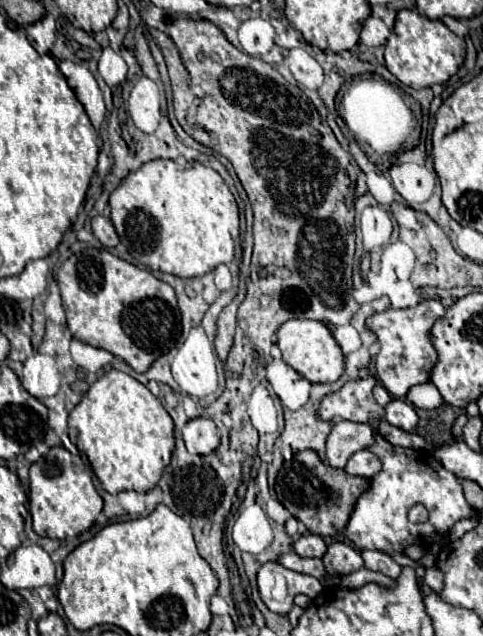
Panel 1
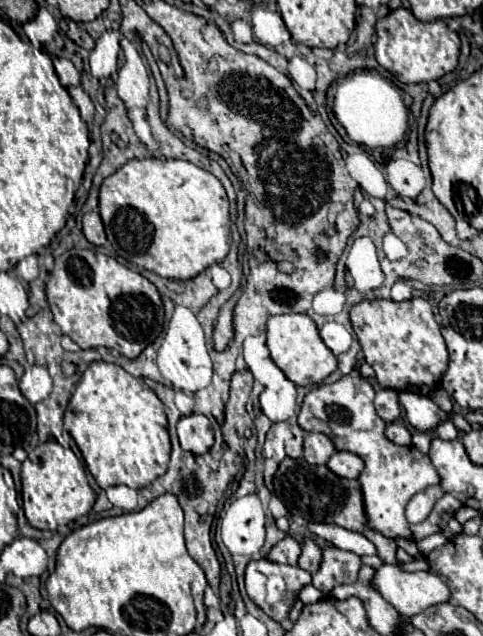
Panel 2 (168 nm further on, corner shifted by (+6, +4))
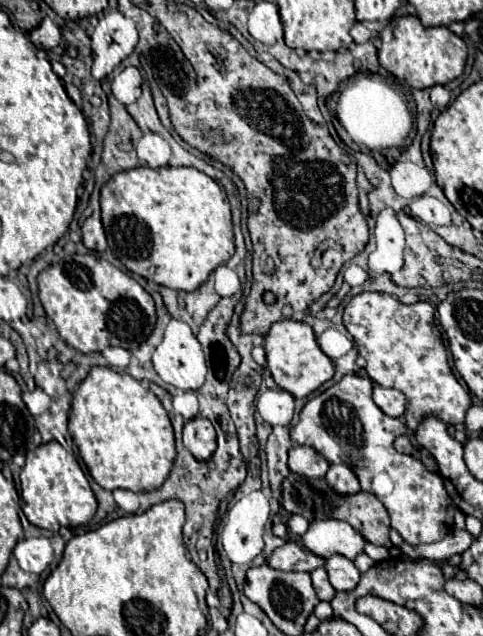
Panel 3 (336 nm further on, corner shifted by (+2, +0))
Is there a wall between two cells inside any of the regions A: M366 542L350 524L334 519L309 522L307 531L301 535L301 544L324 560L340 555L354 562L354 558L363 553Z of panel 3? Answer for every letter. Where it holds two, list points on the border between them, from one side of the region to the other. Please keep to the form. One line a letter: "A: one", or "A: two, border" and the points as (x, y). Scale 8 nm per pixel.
A: one

